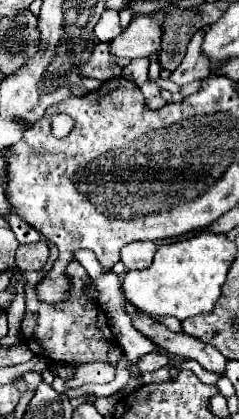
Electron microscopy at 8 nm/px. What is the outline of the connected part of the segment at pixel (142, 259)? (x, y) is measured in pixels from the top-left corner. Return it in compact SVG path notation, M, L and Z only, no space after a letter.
M132 242L122 248L122 262L128 270L144 270L152 264L156 252L154 242Z

